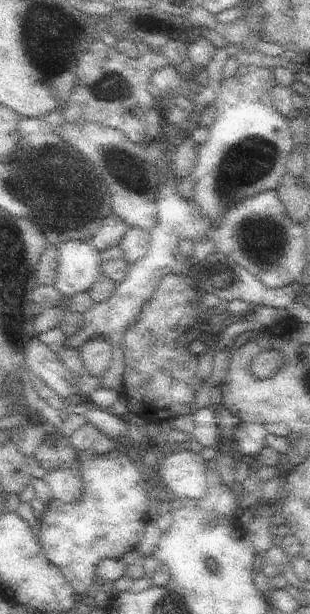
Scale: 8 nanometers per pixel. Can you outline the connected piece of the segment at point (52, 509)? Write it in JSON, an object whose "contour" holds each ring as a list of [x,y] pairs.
{"contour":[[[123,449],[100,455],[91,451],[77,451],[78,468],[84,482],[82,500],[64,503],[53,499],[46,504],[45,515],[40,518],[40,545],[45,556],[63,573],[80,595],[87,595],[95,584],[102,560],[121,559],[123,554],[137,550],[137,544],[153,525],[151,501],[154,499],[152,479],[144,479],[141,467],[129,460]]]}

